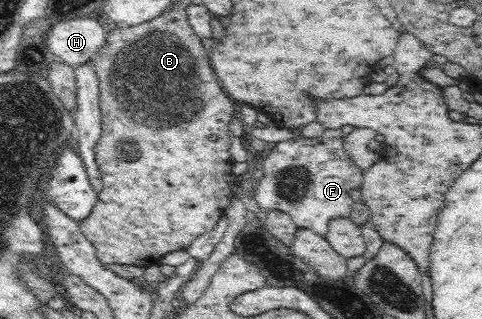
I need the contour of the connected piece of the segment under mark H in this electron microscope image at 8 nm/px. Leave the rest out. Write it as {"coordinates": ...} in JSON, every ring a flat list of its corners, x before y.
{"coordinates":[[70,19,54,24,47,33,45,44,58,60,80,67,93,59,106,45,104,19]]}

